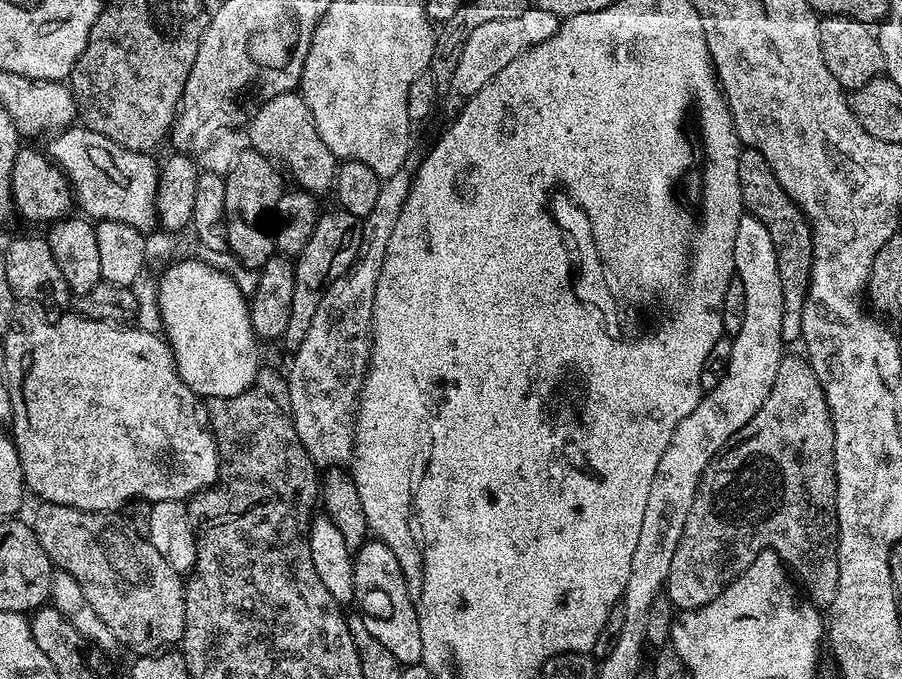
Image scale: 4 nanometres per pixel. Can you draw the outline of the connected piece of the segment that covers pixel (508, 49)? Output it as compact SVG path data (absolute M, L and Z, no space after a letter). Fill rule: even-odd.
M531 6L522 14L518 14L518 18L502 18L499 22L486 22L483 26L478 26L478 30L474 30L470 38L466 38L462 58L458 58L458 66L454 70L451 91L456 91L460 98L478 94L478 90L482 90L482 86L486 86L498 73L506 70L506 66L510 66L514 58L546 42L546 38L554 38L561 27L561 17L550 14L550 10Z

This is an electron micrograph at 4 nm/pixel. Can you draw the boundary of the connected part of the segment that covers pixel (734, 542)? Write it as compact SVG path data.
M785 355L778 366L778 378L774 378L774 386L762 402L758 414L738 430L734 439L723 452L708 463L708 469L700 476L700 485L694 494L694 502L690 502L690 514L686 514L686 526L682 530L682 536L678 542L678 550L674 554L674 562L670 566L670 574L666 585L668 601L673 609L687 610L689 608L701 608L706 602L714 602L718 594L730 582L734 582L746 569L758 558L760 552L777 552L780 559L794 573L795 579L804 583L807 599L821 610L831 609L834 602L834 594L838 594L838 550L836 549L836 471L834 470L834 428L832 426L832 412L824 397L822 386L818 382L818 374L814 374L811 364L803 355Z

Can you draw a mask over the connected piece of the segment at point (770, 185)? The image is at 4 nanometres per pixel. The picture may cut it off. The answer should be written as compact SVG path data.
M745 147L741 151L738 178L747 215L758 218L758 222L762 222L766 230L770 230L770 238L774 238L784 295L782 338L785 342L799 341L802 330L802 306L806 302L812 269L812 227L809 226L803 212L788 197L786 190L782 190L778 178L774 178L770 162L766 162L766 158L762 158L762 154L756 148Z

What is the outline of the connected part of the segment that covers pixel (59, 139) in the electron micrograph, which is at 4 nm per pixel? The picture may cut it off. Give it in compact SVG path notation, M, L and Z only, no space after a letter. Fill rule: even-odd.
M69 126L67 128L61 128L51 137L52 141L49 142L48 148L46 147L47 155L53 160L55 164L63 170L63 172L68 176L68 180L72 183L72 190L74 193L75 201L78 203L78 208L81 208L83 215L85 217L91 218L93 221L99 222L102 220L121 220L126 222L130 226L134 226L140 232L148 234L151 233L150 230L153 227L157 227L158 221L156 219L156 187L160 181L160 169L158 167L157 161L152 161L153 158L149 153L146 152L135 152L129 148L124 148L118 142L114 142L110 138L106 138L106 134L98 134L94 130L83 126Z

